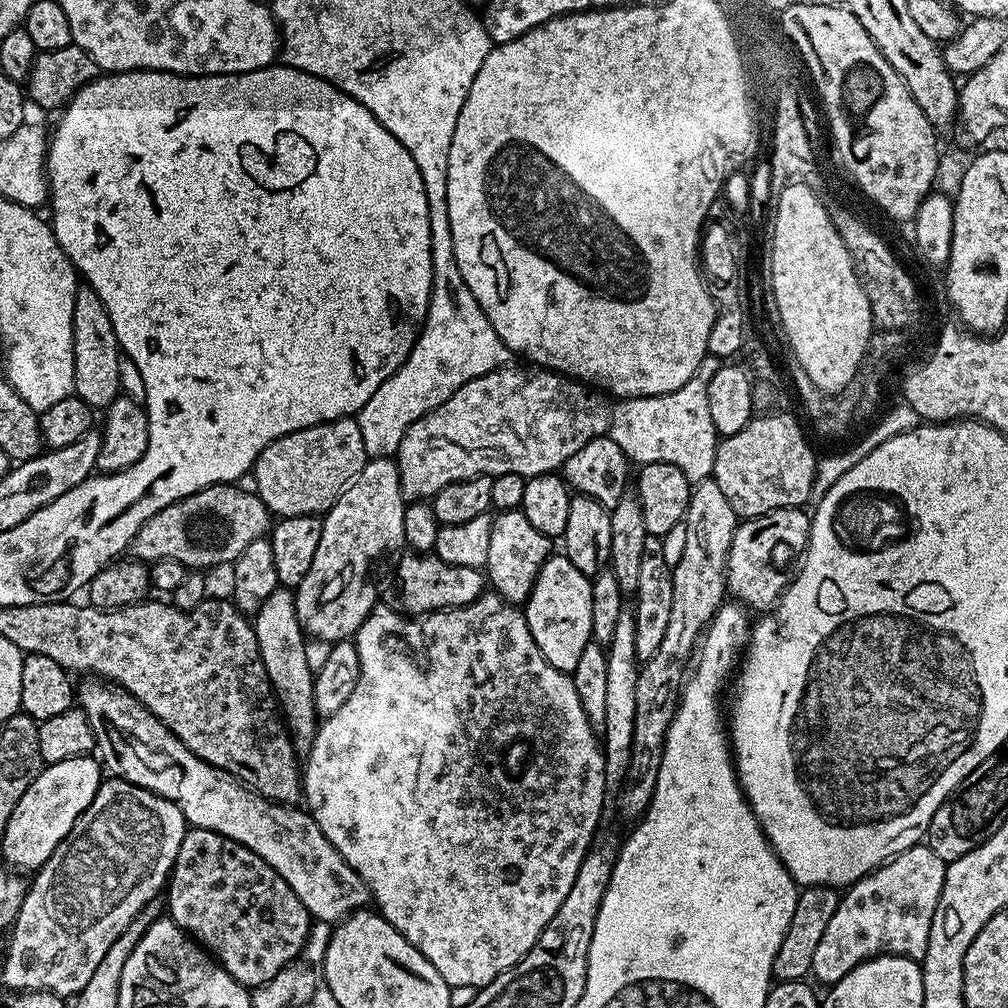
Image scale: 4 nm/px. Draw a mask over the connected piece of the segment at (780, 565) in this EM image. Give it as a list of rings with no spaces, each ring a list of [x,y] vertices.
[[[783,508],[770,514],[741,519],[730,542],[728,592],[736,595],[733,597],[745,605],[754,603],[756,576],[763,574],[764,564],[769,564],[776,572],[784,572],[791,560],[799,561],[808,550],[808,531],[811,525],[809,513],[804,508]]]

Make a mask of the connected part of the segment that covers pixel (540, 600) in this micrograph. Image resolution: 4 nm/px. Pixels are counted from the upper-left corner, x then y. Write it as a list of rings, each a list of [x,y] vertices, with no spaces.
[[[553,554],[542,566],[538,578],[534,582],[522,611],[530,626],[530,634],[534,634],[534,642],[538,650],[558,670],[571,673],[578,666],[578,658],[582,658],[582,650],[592,640],[592,623],[590,622],[590,590],[591,579],[574,566],[567,556]]]

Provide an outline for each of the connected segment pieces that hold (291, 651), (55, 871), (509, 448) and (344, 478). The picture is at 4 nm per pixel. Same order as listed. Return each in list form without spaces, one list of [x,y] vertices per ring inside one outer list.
[[[281,586],[254,614],[254,627],[262,662],[272,683],[276,703],[280,705],[282,719],[292,738],[297,753],[306,754],[312,748],[318,727],[314,706],[314,673],[306,666],[306,633],[300,627],[293,593]]]
[[[108,778],[100,785],[100,789],[94,794],[94,802],[86,806],[84,813],[74,822],[67,840],[63,840],[50,854],[50,858],[38,871],[31,877],[27,885],[24,901],[20,907],[20,913],[16,915],[16,921],[12,924],[8,940],[8,953],[4,956],[4,984],[12,990],[23,990],[26,992],[52,992],[56,996],[65,998],[75,998],[77,994],[84,989],[86,982],[94,975],[94,970],[98,970],[98,965],[102,958],[106,958],[106,950],[118,942],[118,938],[134,922],[136,915],[146,907],[147,904],[153,903],[157,898],[156,894],[167,885],[168,878],[172,874],[172,867],[178,858],[178,846],[182,846],[182,838],[186,831],[186,821],[182,810],[174,802],[162,798],[145,788],[134,786],[130,782],[119,778]]]
[[[505,366],[466,382],[442,406],[418,418],[406,430],[394,459],[405,501],[424,502],[450,482],[475,476],[518,474],[525,478],[563,469],[570,454],[578,454],[594,438],[607,433],[612,421],[612,404],[603,391],[570,376],[539,366]]]
[[[355,418],[328,420],[270,442],[258,454],[250,476],[256,479],[256,495],[273,517],[320,516],[360,477],[369,459]]]

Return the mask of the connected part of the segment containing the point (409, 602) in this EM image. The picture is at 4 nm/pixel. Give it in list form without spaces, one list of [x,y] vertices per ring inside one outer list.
[[[407,554],[396,568],[396,584],[400,589],[386,600],[387,607],[413,618],[445,608],[461,608],[472,604],[486,591],[486,576],[479,568],[450,566],[434,554]]]

